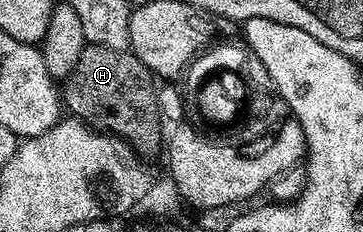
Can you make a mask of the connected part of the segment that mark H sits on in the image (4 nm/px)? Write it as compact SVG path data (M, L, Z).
M87 44L81 50L77 66L73 66L73 70L67 76L65 87L67 89L62 89L61 100L66 111L67 108L71 111L68 113L72 117L106 130L122 141L128 149L138 151L140 157L147 158L158 148L160 151L161 117L157 80L136 58L134 52L130 50L118 52L96 44Z

